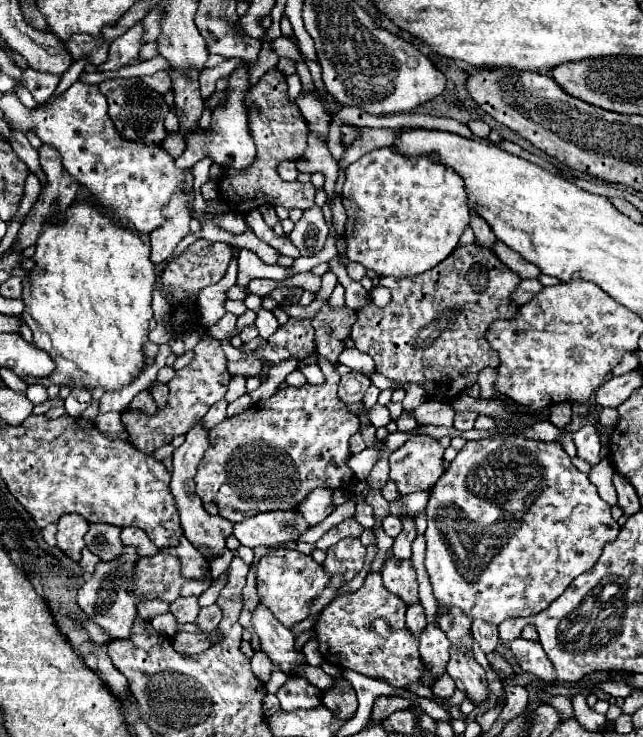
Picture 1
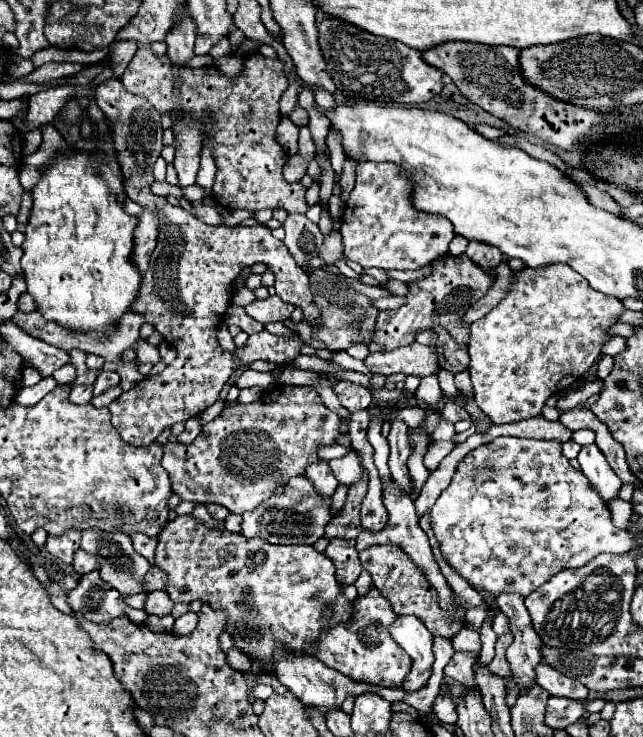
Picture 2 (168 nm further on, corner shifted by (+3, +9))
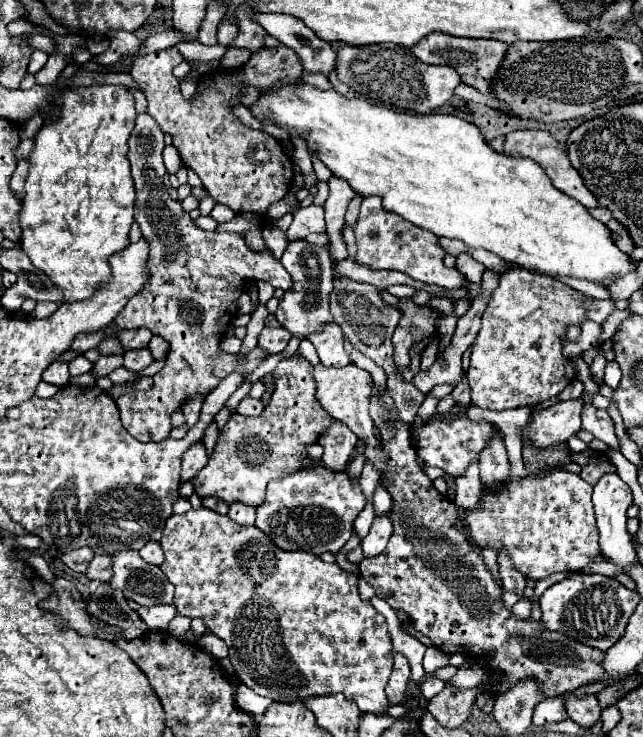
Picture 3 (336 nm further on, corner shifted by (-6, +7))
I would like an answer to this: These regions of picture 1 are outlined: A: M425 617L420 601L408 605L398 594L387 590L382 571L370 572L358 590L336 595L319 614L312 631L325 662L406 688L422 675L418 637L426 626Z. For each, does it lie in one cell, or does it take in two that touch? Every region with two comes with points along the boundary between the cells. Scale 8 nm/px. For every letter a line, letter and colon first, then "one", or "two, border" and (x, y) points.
A: two, border (408, 605), (405, 610), (406, 625), (417, 637)

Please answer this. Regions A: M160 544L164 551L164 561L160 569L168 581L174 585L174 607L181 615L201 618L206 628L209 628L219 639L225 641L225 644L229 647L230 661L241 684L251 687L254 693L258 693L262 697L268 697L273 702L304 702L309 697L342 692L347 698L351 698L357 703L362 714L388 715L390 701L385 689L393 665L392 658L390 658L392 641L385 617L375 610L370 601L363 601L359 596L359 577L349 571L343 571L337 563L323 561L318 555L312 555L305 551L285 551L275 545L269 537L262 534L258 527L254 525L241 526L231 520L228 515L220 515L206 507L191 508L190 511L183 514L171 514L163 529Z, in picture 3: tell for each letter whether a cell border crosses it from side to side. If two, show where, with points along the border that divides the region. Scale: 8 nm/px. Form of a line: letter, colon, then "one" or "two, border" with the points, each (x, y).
A: one

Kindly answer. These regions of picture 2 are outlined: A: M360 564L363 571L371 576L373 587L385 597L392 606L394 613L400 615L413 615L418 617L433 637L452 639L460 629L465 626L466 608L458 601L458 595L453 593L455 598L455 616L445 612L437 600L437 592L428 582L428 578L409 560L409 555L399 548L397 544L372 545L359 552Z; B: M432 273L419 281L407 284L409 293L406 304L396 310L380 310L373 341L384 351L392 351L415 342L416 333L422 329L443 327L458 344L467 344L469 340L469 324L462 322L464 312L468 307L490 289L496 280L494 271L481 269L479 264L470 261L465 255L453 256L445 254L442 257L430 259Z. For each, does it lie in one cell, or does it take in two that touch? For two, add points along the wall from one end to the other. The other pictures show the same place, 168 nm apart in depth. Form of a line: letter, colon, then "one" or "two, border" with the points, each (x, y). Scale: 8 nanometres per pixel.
A: one
B: one

